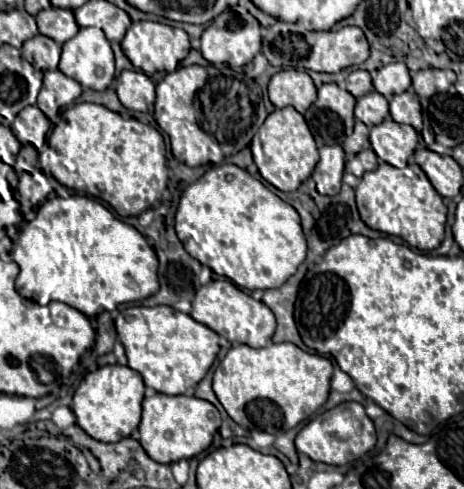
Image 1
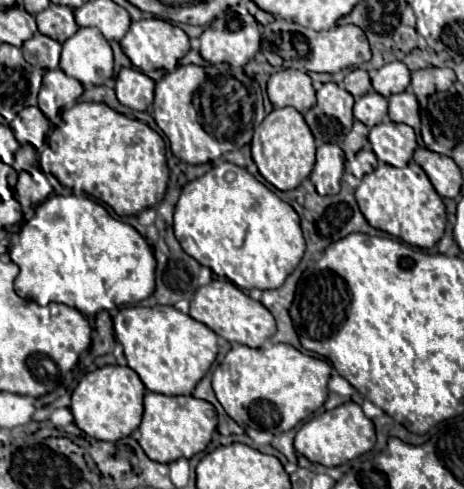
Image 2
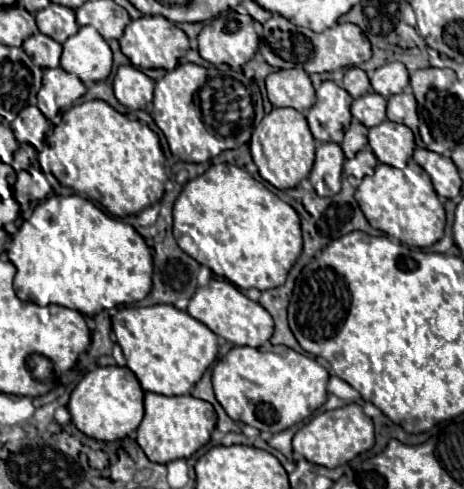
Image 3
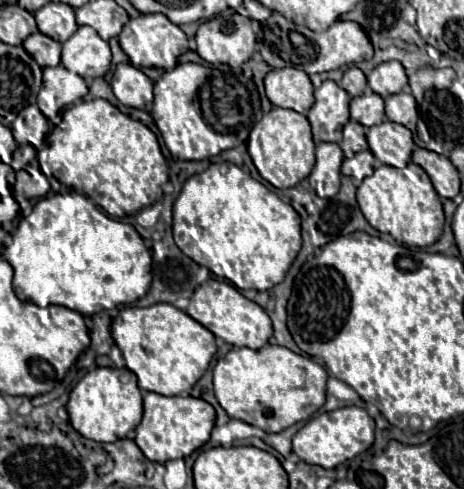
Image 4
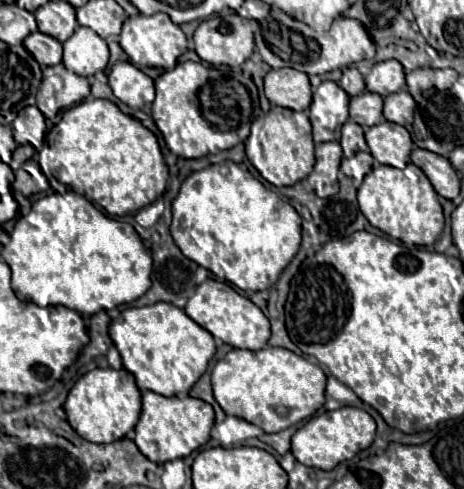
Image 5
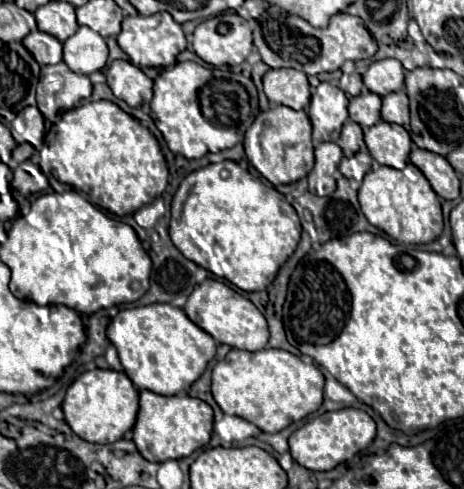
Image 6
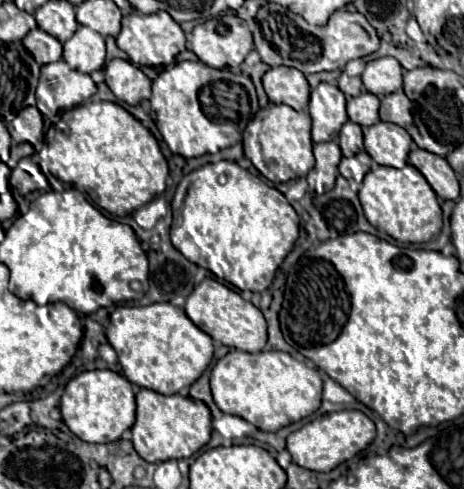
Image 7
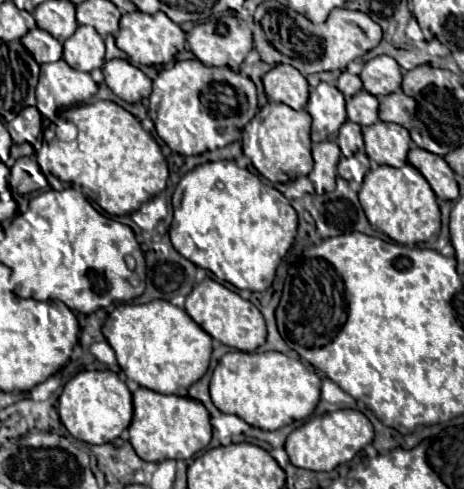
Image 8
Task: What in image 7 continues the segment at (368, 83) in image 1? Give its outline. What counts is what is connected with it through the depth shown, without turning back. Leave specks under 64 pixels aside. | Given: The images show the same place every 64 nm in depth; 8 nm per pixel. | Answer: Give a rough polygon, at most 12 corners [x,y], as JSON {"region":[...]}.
{"region":[[348,76],[338,78],[338,88],[346,96],[358,96],[362,92],[362,80]]}

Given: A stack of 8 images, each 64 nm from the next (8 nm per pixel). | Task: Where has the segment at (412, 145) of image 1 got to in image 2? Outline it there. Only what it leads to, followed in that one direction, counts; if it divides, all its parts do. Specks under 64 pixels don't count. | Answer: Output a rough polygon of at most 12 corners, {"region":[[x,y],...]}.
{"region":[[380,122],[370,146],[380,162],[404,168],[416,150],[406,124]]}

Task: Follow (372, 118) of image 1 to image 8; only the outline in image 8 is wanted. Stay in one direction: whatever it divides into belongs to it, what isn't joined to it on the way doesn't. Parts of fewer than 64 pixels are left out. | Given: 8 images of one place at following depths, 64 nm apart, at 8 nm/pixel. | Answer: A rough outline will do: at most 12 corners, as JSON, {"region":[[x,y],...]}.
{"region":[[360,90],[346,98],[348,120],[370,126],[378,120],[378,100]]}

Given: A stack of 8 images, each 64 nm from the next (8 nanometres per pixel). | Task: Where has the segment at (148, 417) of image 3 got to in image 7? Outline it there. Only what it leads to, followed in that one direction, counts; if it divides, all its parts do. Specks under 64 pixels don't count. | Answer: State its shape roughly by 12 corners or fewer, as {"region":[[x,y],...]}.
{"region":[[136,392],[132,444],[146,462],[210,442],[210,410],[188,396]]}

